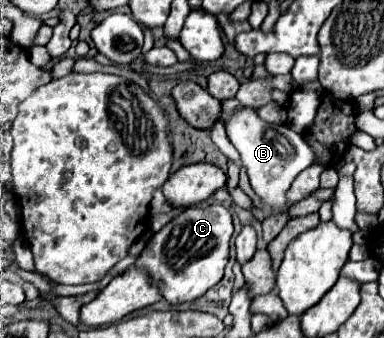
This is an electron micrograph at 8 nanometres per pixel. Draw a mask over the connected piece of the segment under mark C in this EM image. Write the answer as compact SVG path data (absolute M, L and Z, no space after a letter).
M213 203L207 207L191 207L183 211L179 217L175 217L171 223L167 223L159 233L153 235L153 239L147 243L143 253L137 259L137 267L145 267L151 277L159 283L163 299L167 299L173 305L193 301L201 297L205 291L209 291L213 285L217 285L223 279L223 269L229 261L229 239L233 235L233 223L231 213L221 203Z

